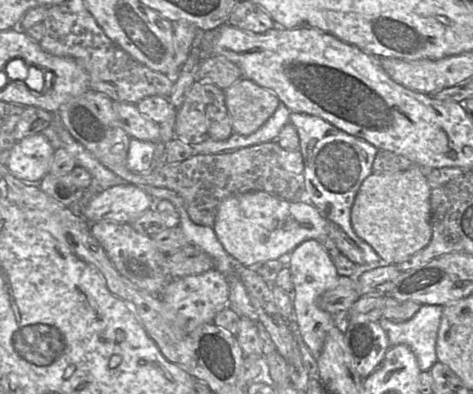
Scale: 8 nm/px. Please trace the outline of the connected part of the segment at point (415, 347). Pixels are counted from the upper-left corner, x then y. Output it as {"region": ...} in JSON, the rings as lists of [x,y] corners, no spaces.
{"region":[[[423,304],[415,315],[405,322],[380,319],[391,346],[405,344],[416,356],[419,369],[430,371],[438,361],[436,342],[443,313],[442,305]]]}

